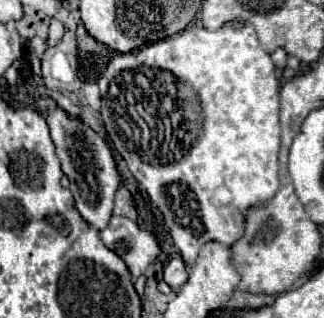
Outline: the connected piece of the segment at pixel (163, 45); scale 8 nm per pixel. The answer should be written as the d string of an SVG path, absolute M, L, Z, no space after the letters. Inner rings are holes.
M245 20L225 22L215 32L211 32L207 28L201 28L201 26L187 26L183 32L173 34L171 38L159 40L151 46L137 48L135 52L117 54L109 62L109 66L105 70L105 76L99 80L99 88L101 88L101 118L103 118L103 124L105 124L105 130L111 138L111 142L113 142L113 146L117 148L117 152L125 158L131 174L147 190L153 204L161 210L161 214L165 218L165 224L171 232L173 244L177 246L183 262L187 266L193 266L201 246L207 244L207 242L219 242L225 248L229 248L233 242L237 242L241 238L241 232L243 232L243 222L245 222L247 208L255 206L255 204L261 204L261 202L267 202L269 198L273 198L273 194L279 188L279 176L277 176L277 172L279 172L277 154L279 154L279 134L281 134L281 126L279 126L279 76L277 76L275 64L271 62L271 56L259 46L253 24L245 22ZM181 80L185 80L185 82L183 82L183 88L179 90L173 82L181 82ZM151 92L157 94L157 104L151 102L151 98L149 98Z

